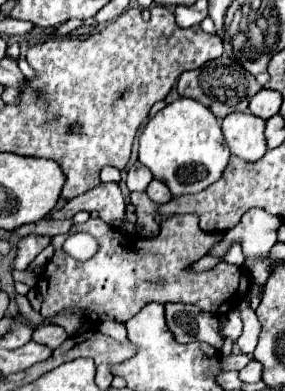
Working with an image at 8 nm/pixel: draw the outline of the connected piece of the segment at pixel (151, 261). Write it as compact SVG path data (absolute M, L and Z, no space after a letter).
M196 214L172 216L160 226L162 228L156 238L142 238L138 234L124 234L118 228L110 228L100 218L90 218L84 224L74 224L68 234L54 236L52 246L60 248L70 234L90 232L98 240L100 250L92 260L86 262L78 262L66 252L64 260L60 252L54 254L48 270L50 288L48 284L44 284L42 288L42 316L50 318L62 310L68 310L72 304L72 308L82 310L84 314L94 310L96 322L110 318L126 322L148 302L190 302L204 312L220 316L236 308L240 300L246 298L250 290L250 280L236 264L220 262L212 270L192 272L192 264L210 252L210 248L224 236L222 232L202 232L198 228Z

